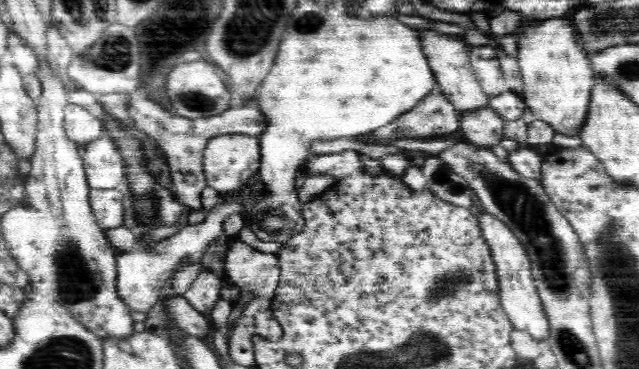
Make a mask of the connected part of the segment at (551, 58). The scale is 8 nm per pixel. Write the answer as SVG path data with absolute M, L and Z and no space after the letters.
M549 18L521 36L521 48L516 59L524 82L525 104L537 121L549 124L555 133L580 137L588 120L596 80L588 55L576 46L572 36L568 19Z

